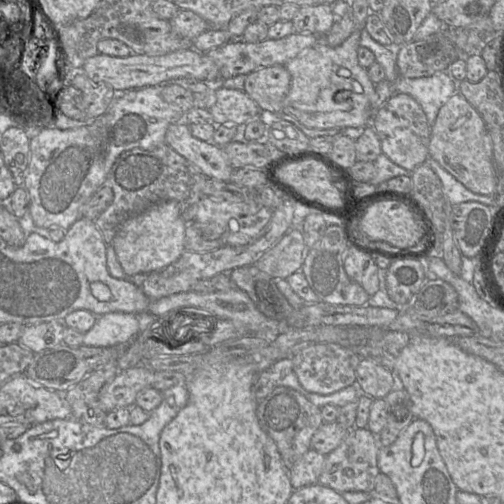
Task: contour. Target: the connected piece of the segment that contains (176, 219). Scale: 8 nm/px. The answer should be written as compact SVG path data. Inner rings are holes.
M176 200L164 201L149 207L145 211L126 219L118 228L112 240L117 259L127 275L149 274L172 264L184 252L184 237L187 223L180 213L180 204Z

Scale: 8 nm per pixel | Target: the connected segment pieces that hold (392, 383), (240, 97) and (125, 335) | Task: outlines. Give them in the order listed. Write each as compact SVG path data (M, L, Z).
M362 358L356 369L356 382L362 394L382 399L395 389L397 378L387 368L372 360Z
M215 85L216 101L209 109L215 125L245 125L263 114L244 90Z
M110 312L97 317L94 326L84 334L83 345L113 347L126 345L139 331L137 314Z

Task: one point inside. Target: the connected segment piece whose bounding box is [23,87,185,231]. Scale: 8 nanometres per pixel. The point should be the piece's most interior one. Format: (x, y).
(66, 167)

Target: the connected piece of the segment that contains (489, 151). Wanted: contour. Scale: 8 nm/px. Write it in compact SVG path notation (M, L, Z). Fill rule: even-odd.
M459 92L454 93L438 112L431 127L429 156L473 193L493 195L496 172L492 140L480 114Z

